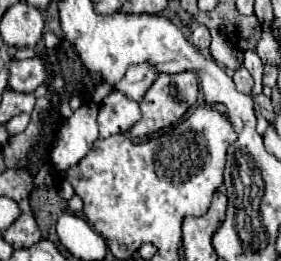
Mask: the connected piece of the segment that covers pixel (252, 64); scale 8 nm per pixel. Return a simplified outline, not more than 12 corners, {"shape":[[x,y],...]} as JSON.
{"shape":[[245,51],[243,64],[254,79],[251,95],[262,93],[264,65],[257,53]]}

